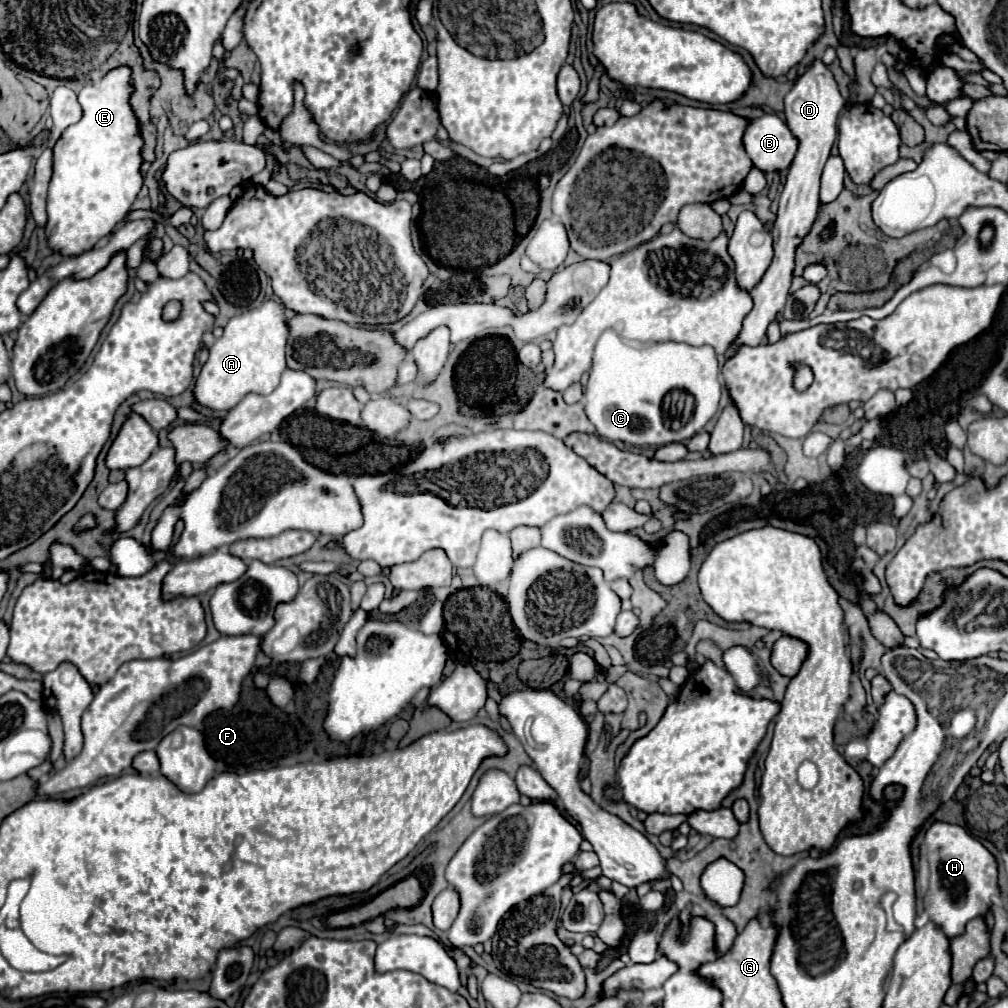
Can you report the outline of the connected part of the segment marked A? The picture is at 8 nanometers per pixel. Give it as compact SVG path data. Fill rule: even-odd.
M263 302L261 308L235 316L223 328L221 338L209 350L209 358L203 364L193 398L197 404L227 412L233 408L245 394L271 394L279 386L279 376L285 366L285 346L287 346L287 326L283 316L283 306L279 302Z

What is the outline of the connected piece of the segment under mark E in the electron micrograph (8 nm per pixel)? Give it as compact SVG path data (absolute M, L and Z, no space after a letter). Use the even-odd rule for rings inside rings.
M127 66L115 68L99 82L85 86L79 92L83 118L77 124L69 126L53 148L53 178L49 182L45 234L49 248L65 258L73 258L77 254L93 250L93 246L103 236L107 236L115 228L115 224L121 222L123 216L131 210L131 204L135 202L143 186L143 178L139 174L139 166L143 162L141 158L143 138L139 132L137 116L129 106L129 96L131 96L129 74L131 70Z

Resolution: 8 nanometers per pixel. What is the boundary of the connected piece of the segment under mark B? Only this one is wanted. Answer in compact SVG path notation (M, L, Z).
M765 114L749 122L745 130L745 150L763 172L779 172L791 166L797 152L797 138L775 114Z

